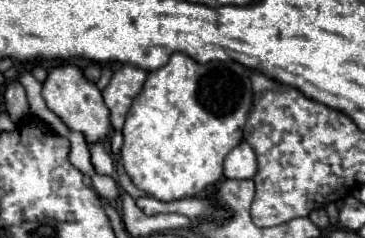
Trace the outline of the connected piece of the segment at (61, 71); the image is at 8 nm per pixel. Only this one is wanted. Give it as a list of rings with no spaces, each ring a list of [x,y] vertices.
[[[57,65],[49,71],[43,83],[43,99],[47,107],[73,131],[81,131],[89,143],[103,139],[109,133],[109,111],[103,103],[101,91],[91,83],[77,65]]]

